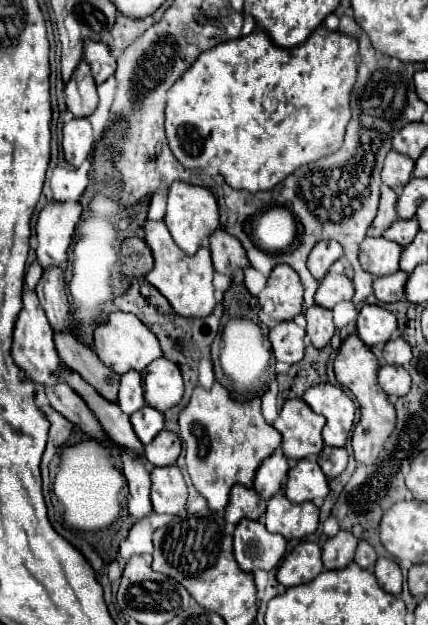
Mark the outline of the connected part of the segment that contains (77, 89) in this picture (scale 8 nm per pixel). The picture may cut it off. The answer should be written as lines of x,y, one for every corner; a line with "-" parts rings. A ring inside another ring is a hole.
81,61
65,85
67,107
75,117
89,117
97,109
99,97
95,89
97,85
93,81
91,67
85,61

